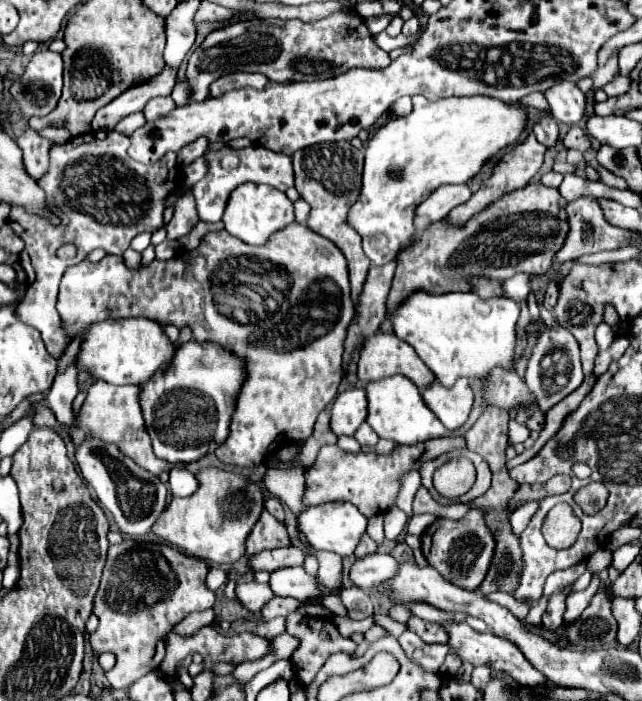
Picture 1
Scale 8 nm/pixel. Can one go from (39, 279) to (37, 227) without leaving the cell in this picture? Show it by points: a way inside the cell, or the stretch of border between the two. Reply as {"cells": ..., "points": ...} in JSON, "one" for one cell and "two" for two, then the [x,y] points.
{"cells":"one","points":[[43,252]]}

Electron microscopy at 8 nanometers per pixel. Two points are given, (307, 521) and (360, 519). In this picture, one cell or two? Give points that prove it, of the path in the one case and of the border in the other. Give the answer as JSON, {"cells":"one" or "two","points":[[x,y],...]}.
{"cells":"one","points":[[333,530]]}

